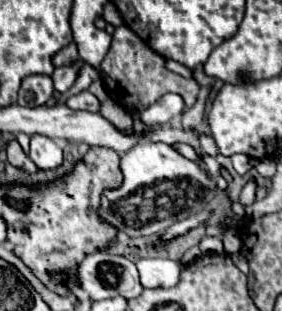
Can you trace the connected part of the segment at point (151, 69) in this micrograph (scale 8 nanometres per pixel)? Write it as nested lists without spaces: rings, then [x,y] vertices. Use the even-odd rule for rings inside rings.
[[[119,26],[113,34],[111,50],[101,62],[101,72],[103,72],[103,82],[109,90],[109,94],[123,106],[135,110],[153,104],[167,92],[175,92],[183,98],[186,107],[191,108],[197,100],[199,84],[193,78],[183,78],[179,74],[173,74],[165,68],[165,60],[155,54],[131,28]]]

